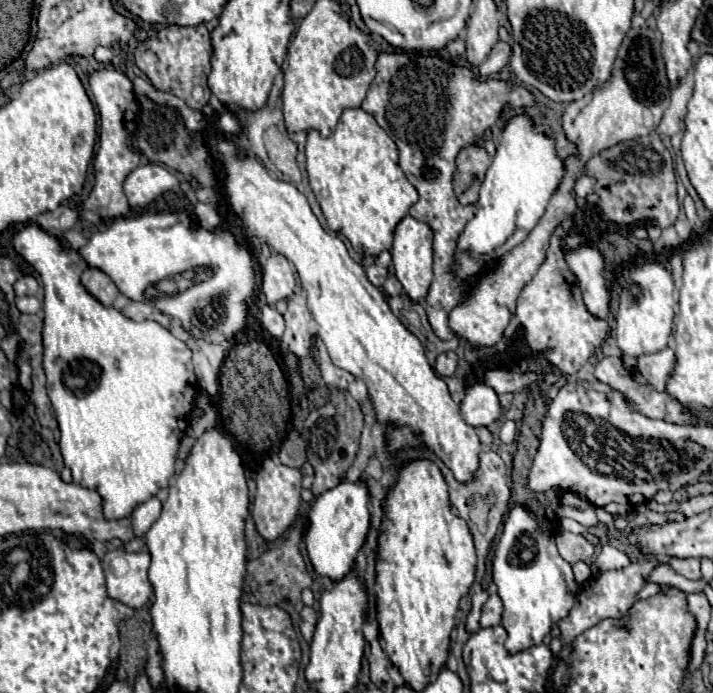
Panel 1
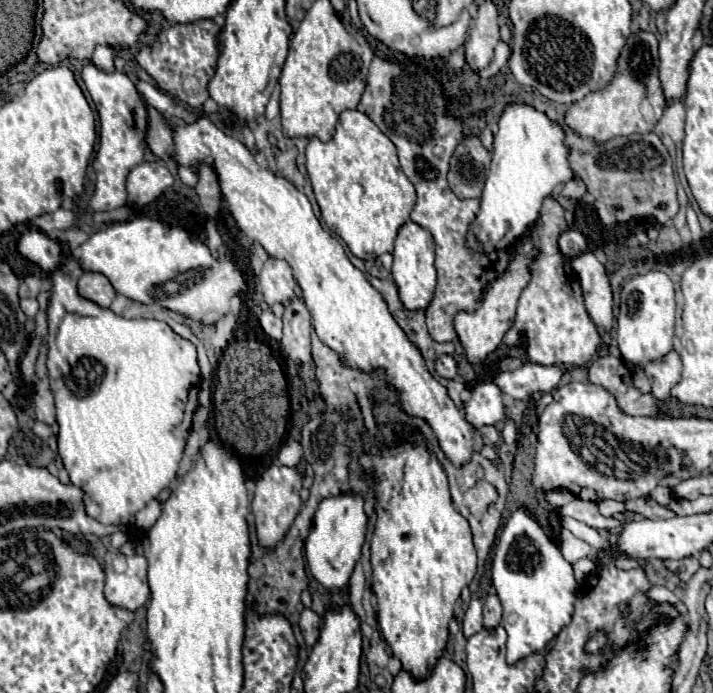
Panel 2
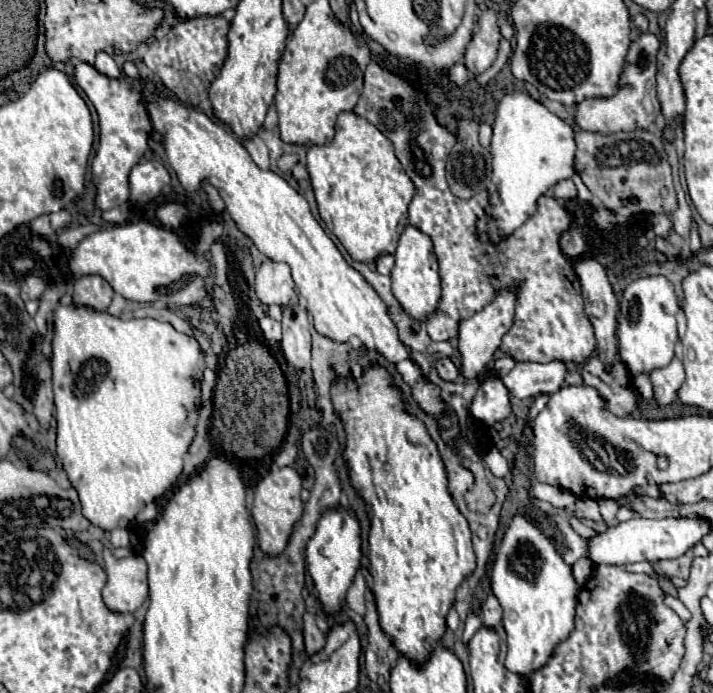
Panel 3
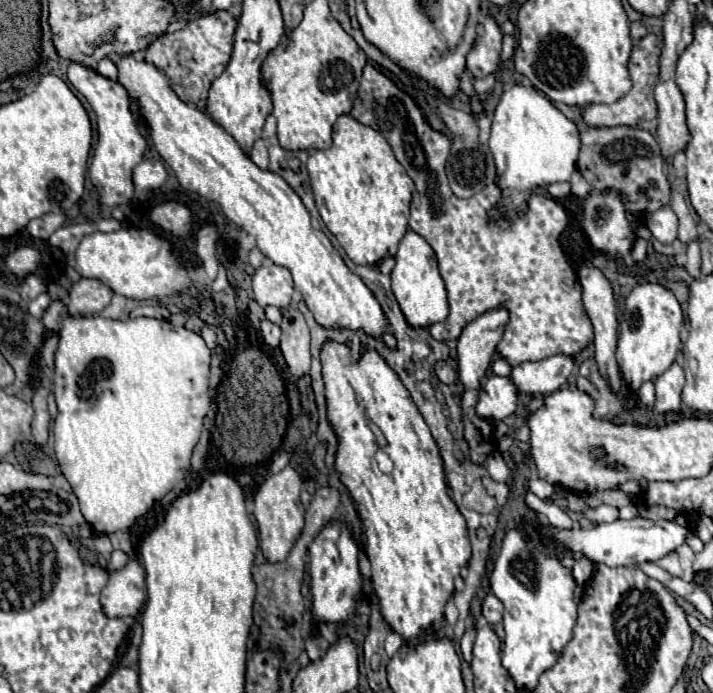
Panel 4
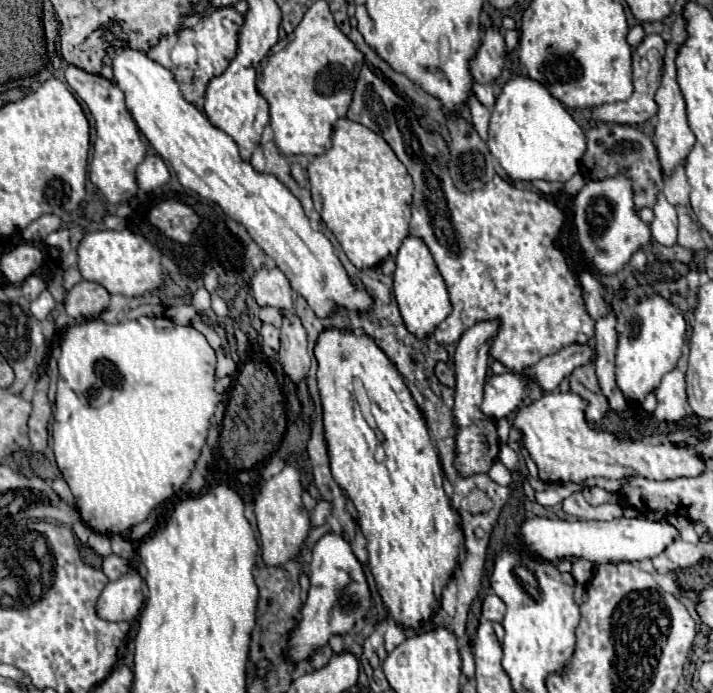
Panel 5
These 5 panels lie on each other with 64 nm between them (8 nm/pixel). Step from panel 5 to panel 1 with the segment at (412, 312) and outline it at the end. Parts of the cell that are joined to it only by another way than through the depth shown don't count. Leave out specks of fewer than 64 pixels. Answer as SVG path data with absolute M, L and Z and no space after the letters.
M406 216L394 232L394 246L392 246L392 264L394 264L394 274L398 282L402 284L406 296L412 302L422 302L428 294L430 282L432 282L432 230L424 224L418 222L412 216Z

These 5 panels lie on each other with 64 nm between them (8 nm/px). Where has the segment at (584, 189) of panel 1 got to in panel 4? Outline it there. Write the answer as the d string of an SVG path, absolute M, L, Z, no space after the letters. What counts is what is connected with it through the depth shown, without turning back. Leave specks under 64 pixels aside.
M568 182L548 184L548 186L544 186L544 190L546 190L552 198L566 198L566 196L570 196L570 184L568 184Z

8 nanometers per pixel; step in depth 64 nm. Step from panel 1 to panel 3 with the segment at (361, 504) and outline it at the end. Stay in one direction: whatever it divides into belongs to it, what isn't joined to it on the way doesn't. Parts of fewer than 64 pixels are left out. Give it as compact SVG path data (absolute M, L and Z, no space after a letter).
M350 508L346 510L328 510L322 514L316 534L310 538L308 548L306 548L306 562L308 562L308 572L314 580L314 588L318 592L318 602L322 610L330 616L338 614L350 584L354 582L354 574L360 568L360 526L356 516L352 514Z

